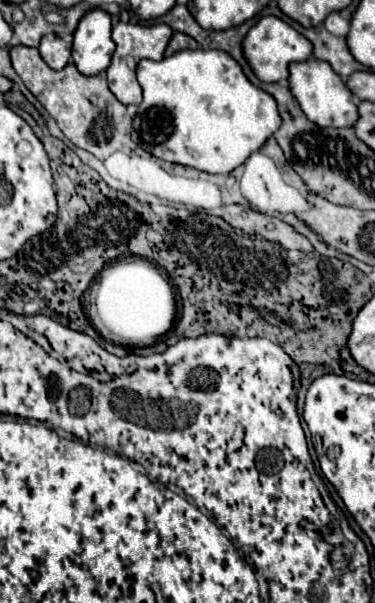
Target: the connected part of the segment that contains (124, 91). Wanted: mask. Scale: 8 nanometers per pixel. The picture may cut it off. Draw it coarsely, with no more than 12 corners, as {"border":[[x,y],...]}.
{"border":[[119,22],[107,76],[123,104],[139,104],[135,66],[163,58],[173,30],[167,24]]}

